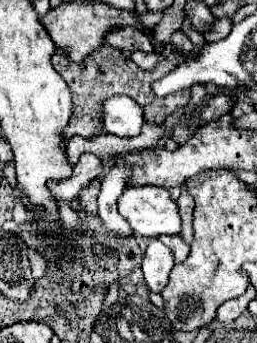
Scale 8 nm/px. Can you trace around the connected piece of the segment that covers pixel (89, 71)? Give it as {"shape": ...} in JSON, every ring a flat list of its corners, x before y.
{"shape":[[102,44,98,50,88,54,80,64,68,60,68,56,56,54,52,64,54,64,56,72,66,80,66,84,72,92,72,104,74,104,74,112,72,112,70,124,64,130,64,136,66,138,72,138,72,136,92,138,96,134,102,134,104,132,104,128,102,128,102,100,106,100,108,96,116,96,116,94,126,94,126,96,134,98,142,106,146,122,150,122,150,124,164,122,166,116,170,116,176,108,188,104,190,92,178,92,176,96,158,98,158,96,152,96,152,82,158,80,160,76,166,76,168,72,172,72,172,68,176,64,180,64,180,60,184,60,182,52,170,52,168,58,158,62,154,70,142,70,130,58,124,58,120,50,116,50,108,44]]}

